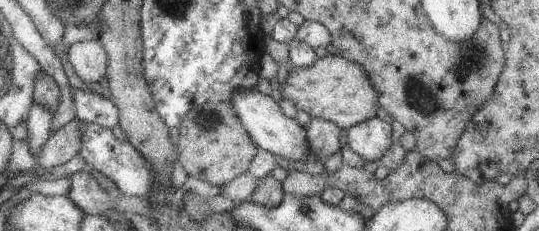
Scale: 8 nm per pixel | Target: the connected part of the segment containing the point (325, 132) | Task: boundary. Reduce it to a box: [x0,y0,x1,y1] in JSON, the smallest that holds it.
[305,118,341,163]

